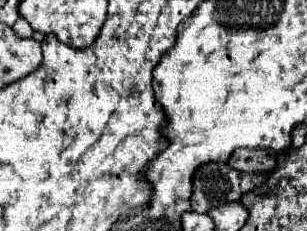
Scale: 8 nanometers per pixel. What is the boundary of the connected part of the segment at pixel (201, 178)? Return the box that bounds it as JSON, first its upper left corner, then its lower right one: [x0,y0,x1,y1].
[192,164,266,214]

